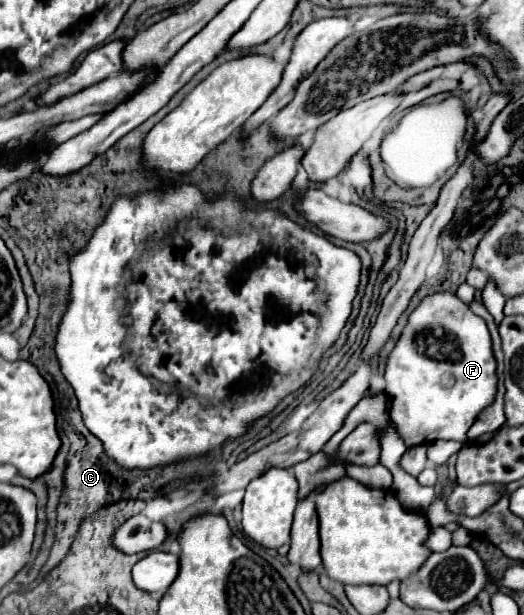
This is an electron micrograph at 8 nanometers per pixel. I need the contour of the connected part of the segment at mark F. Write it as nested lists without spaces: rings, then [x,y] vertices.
[[[434,292],[434,294],[424,296],[424,298],[420,300],[420,304],[412,310],[412,314],[408,316],[408,324],[404,326],[404,330],[402,330],[402,334],[400,334],[400,338],[398,338],[398,342],[396,342],[396,346],[394,346],[394,350],[392,350],[390,356],[386,358],[384,382],[386,382],[384,392],[386,392],[388,398],[390,398],[390,422],[396,426],[398,434],[402,436],[402,440],[404,440],[404,444],[406,444],[408,448],[410,448],[410,446],[418,446],[418,444],[428,444],[428,442],[438,440],[438,438],[442,438],[442,440],[462,440],[462,442],[466,442],[466,432],[468,432],[468,428],[472,426],[472,420],[476,420],[478,412],[480,412],[484,406],[492,404],[494,392],[496,392],[496,360],[494,360],[494,356],[492,356],[492,342],[490,342],[490,332],[488,332],[488,328],[486,328],[486,322],[484,322],[480,316],[476,316],[454,292]]]

